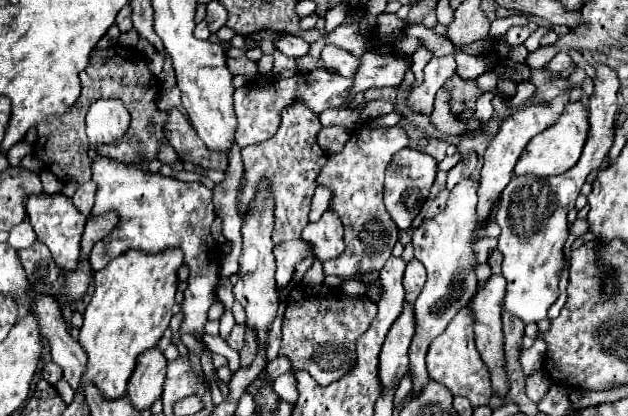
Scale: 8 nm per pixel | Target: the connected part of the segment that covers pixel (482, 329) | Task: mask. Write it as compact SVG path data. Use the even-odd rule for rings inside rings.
M491 274L487 282L479 282L475 296L469 302L469 310L473 314L473 328L475 328L475 344L477 350L481 352L481 358L485 360L485 364L489 366L491 372L491 382L493 382L493 390L497 394L503 394L503 390L507 390L507 380L503 378L503 332L501 332L501 302L503 302L503 294L507 288L507 280L501 274Z

